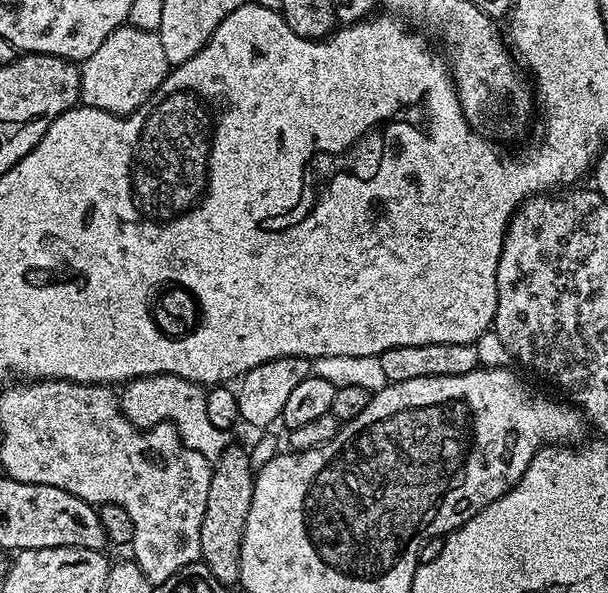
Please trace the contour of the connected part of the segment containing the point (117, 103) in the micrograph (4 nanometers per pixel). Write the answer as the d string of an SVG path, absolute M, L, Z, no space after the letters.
M123 26L115 29L91 57L80 64L81 98L86 107L103 109L112 115L131 115L140 111L145 102L161 87L171 70L167 53L163 53L163 41L156 31L144 31L138 27Z

